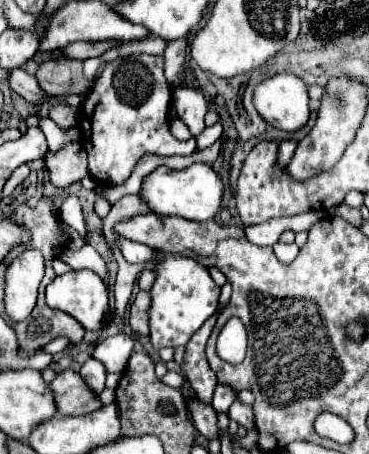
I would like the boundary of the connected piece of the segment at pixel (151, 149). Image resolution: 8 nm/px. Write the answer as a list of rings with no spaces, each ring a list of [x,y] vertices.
[[[134,54],[126,58],[116,58],[108,62],[100,76],[96,76],[92,90],[84,96],[82,108],[78,112],[78,128],[80,128],[80,142],[88,152],[88,168],[90,176],[102,184],[122,184],[134,164],[144,154],[158,154],[158,156],[188,156],[196,150],[194,136],[188,140],[176,140],[168,128],[168,110],[170,110],[172,90],[164,78],[164,56],[158,54]]]

